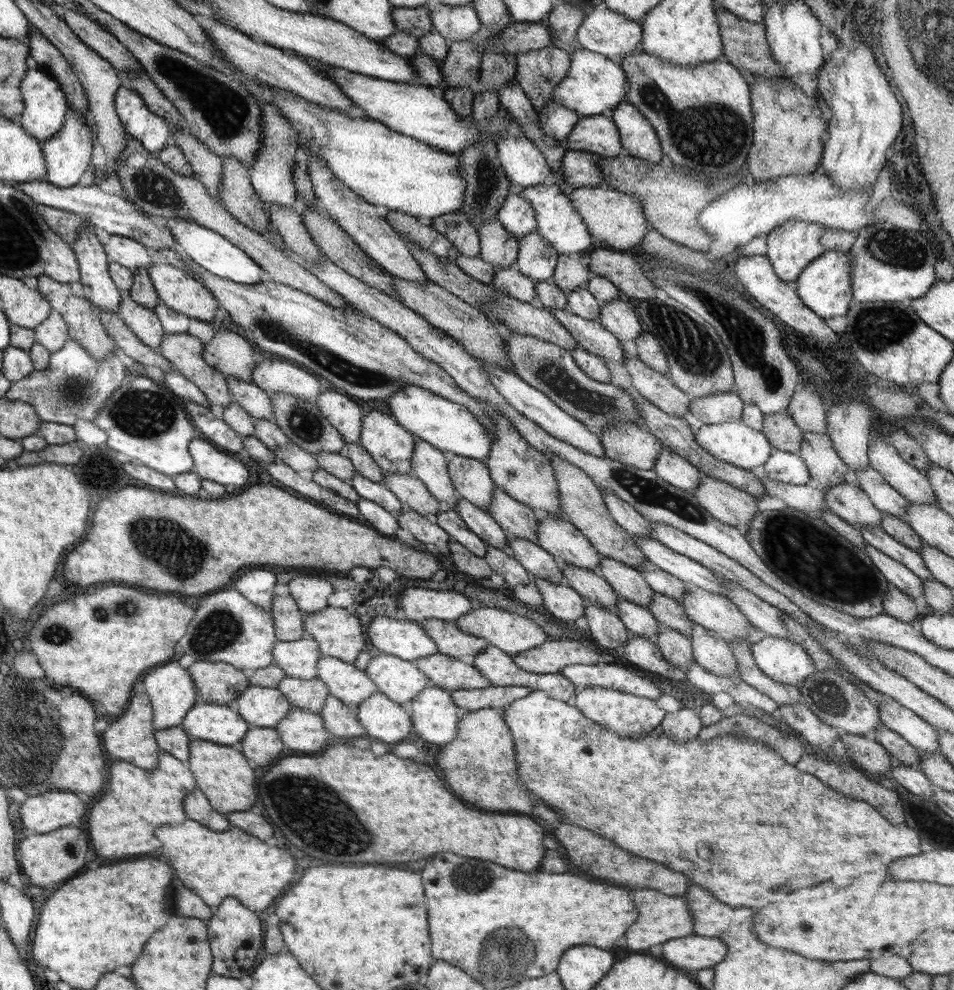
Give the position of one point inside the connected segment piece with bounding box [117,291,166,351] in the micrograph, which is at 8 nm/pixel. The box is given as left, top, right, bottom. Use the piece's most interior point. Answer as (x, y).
(144, 323)

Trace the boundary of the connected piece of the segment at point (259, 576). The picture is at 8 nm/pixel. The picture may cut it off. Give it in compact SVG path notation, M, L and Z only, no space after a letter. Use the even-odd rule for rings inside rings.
M252 570L234 582L234 588L262 610L270 611L275 601L272 588L276 577L268 570Z

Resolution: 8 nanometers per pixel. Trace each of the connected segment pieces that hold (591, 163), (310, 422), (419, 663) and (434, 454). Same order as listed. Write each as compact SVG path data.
M567 150L561 158L561 174L569 188L598 187L603 184L600 159L603 157L598 154Z
M270 392L275 409L275 423L284 431L284 434L306 452L316 456L318 453L333 453L340 455L340 450L346 446L342 435L332 426L323 415L316 403L306 402L294 398L285 392Z
M440 652L414 660L416 666L431 679L433 686L447 691L488 688L491 682L465 659L452 658Z
M420 439L416 442L411 463L412 474L424 483L430 495L439 502L446 502L448 510L455 510L461 497L451 482L444 452Z

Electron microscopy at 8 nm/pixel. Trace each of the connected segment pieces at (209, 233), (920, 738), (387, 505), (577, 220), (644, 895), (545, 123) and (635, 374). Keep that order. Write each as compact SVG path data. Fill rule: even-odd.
M172 217L165 221L172 233L173 239L184 248L188 258L208 270L208 272L220 278L232 279L234 282L244 284L260 282L260 269L262 268L259 264L251 256L248 256L241 247L236 246L235 243L224 238L220 233L217 233L210 227L205 227L200 223L182 217Z
M883 694L879 717L884 726L904 737L919 753L938 753L938 730L897 700Z
M356 474L352 478L351 486L361 498L379 504L395 516L406 509L403 502L388 490L388 488L384 487L381 483L374 483L360 474Z
M542 183L519 190L531 202L532 208L535 210L535 218L538 220L538 228L535 232L542 238L546 238L559 252L559 255L579 255L592 244L592 236L588 232L582 217L574 210L571 200L558 184L544 186L544 183Z
M633 889L632 898L636 905L637 919L624 934L628 950L632 952L645 951L654 945L662 945L672 939L694 935L694 920L683 896L668 896L650 889Z
M549 102L538 113L538 124L542 132L556 140L564 141L572 133L576 123L582 118L576 112L568 110L561 102Z
M626 357L625 362L631 374L633 387L654 406L670 416L686 418L689 412L691 397L680 390L668 377L646 363L634 357Z

